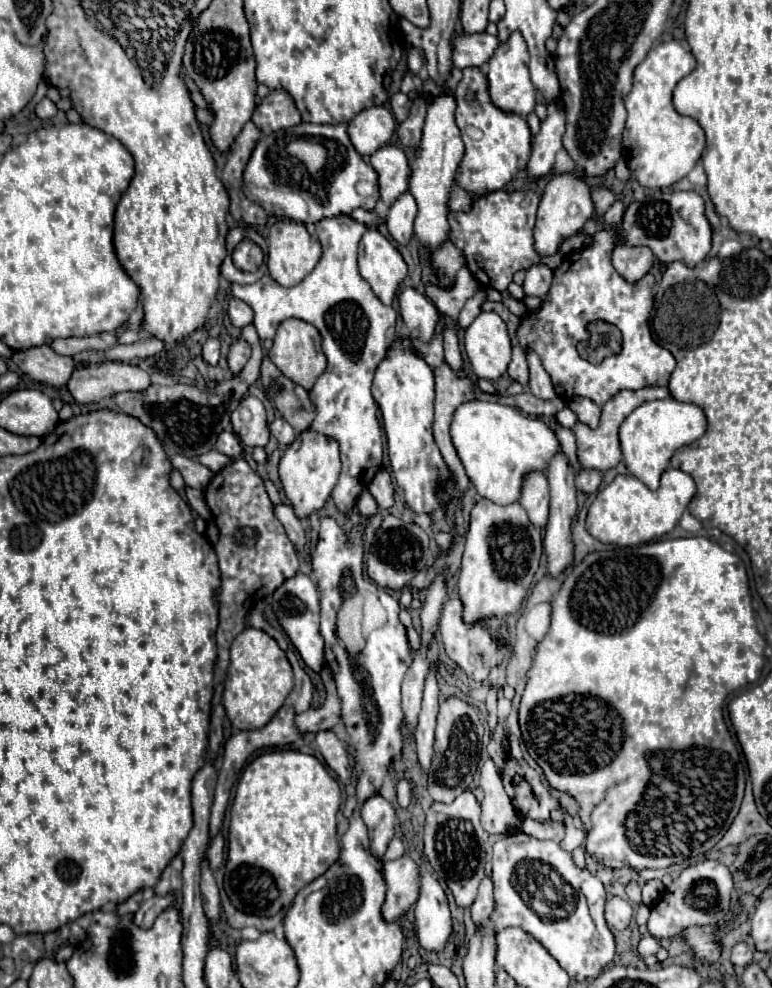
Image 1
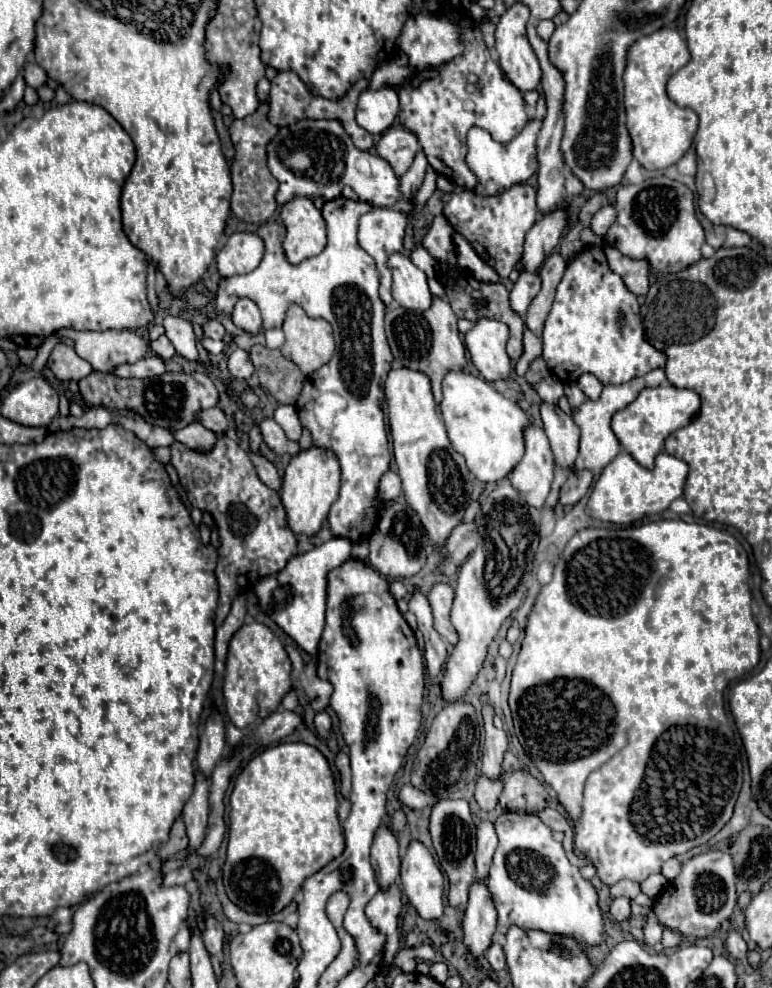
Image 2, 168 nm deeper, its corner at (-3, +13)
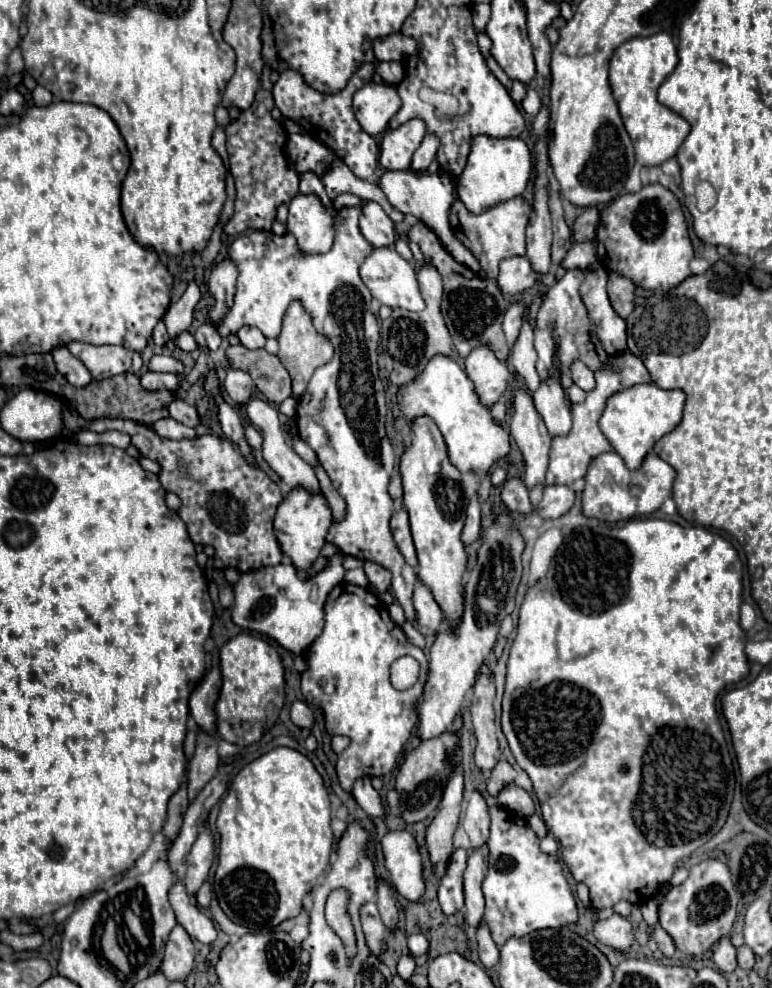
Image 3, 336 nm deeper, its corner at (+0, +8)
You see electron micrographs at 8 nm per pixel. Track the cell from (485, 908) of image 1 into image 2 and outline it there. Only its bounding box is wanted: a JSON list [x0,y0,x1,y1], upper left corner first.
[475,820,497,880]

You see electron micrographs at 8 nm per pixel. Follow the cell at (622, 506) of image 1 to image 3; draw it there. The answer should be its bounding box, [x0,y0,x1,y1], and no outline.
[582,451,674,523]

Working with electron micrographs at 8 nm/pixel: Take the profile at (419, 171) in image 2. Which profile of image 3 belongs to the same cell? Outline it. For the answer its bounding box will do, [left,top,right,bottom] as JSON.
[410,133,438,173]

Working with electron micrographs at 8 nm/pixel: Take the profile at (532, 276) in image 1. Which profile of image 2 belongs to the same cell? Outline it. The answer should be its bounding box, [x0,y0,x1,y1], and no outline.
[509,272,541,316]

